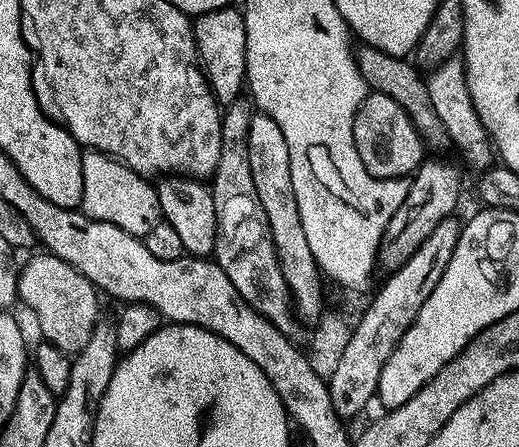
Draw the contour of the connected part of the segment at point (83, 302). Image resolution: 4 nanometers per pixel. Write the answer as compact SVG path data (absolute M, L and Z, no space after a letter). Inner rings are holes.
M33 252L33 257L24 266L19 266L16 279L19 300L22 305L24 301L25 307L36 316L41 335L54 348L61 349L67 355L78 354L86 343L90 343L90 335L101 316L98 290L70 263L58 259L53 253L39 252Z

